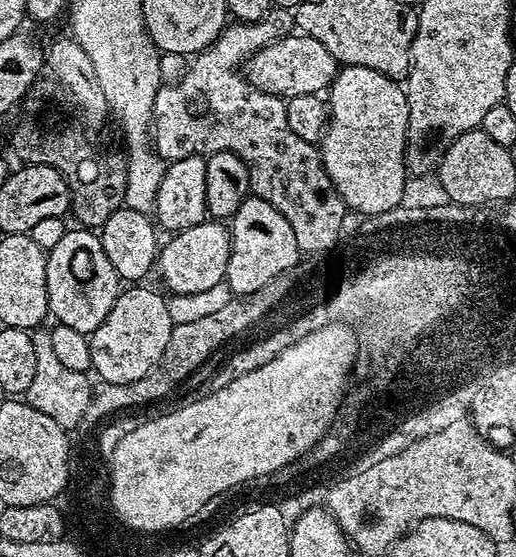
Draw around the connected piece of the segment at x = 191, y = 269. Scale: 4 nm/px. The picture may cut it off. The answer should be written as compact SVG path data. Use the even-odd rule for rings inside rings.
M206 221L191 225L191 229L183 229L166 239L169 240L166 243L164 240L159 251L159 272L173 295L204 293L206 289L215 289L215 285L225 282L233 236L224 222Z

